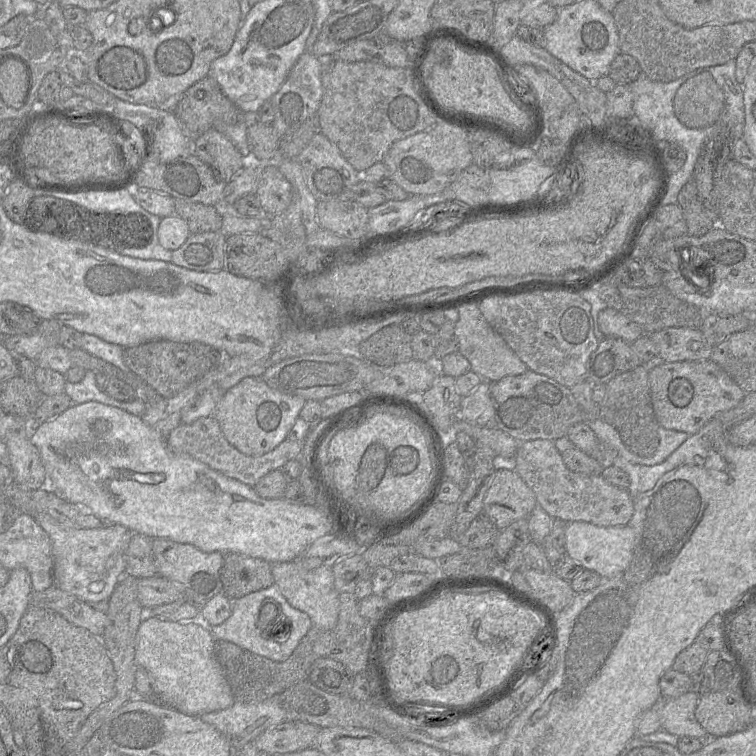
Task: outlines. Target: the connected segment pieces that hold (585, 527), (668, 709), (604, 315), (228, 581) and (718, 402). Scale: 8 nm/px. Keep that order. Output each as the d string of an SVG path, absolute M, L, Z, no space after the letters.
M584 521L568 523L565 531L565 552L587 570L598 573L602 578L612 578L623 572L630 564L634 553L635 531L630 526L599 526Z
M694 691L677 698L661 697L652 707L659 715L661 730L678 737L691 736L707 742L710 737L695 717L699 698L699 694Z
M610 307L599 313L597 323L604 337L619 338L629 344L644 334L639 325Z
M238 553L225 554L220 580L222 592L230 599L241 598L274 584L270 562Z
M711 359L662 362L648 373L648 385L655 418L665 429L693 435L710 419L740 404L746 392Z

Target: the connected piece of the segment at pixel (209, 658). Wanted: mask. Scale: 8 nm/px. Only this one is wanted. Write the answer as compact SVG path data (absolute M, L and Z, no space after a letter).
M147 612L135 640L135 662L151 675L157 694L166 707L189 716L200 716L231 707L235 699L214 654L210 627L192 621L173 622Z

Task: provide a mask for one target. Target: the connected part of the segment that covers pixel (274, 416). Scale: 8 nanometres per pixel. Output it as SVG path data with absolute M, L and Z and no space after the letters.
M246 377L224 394L213 416L230 444L248 456L258 457L287 439L306 401L271 388L262 377Z

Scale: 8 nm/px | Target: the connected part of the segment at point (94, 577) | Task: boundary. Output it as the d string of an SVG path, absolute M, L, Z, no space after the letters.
M48 515L33 518L51 540L54 586L88 604L107 600L126 574L126 551L134 533L117 524L105 524L95 529L76 529L60 524Z

